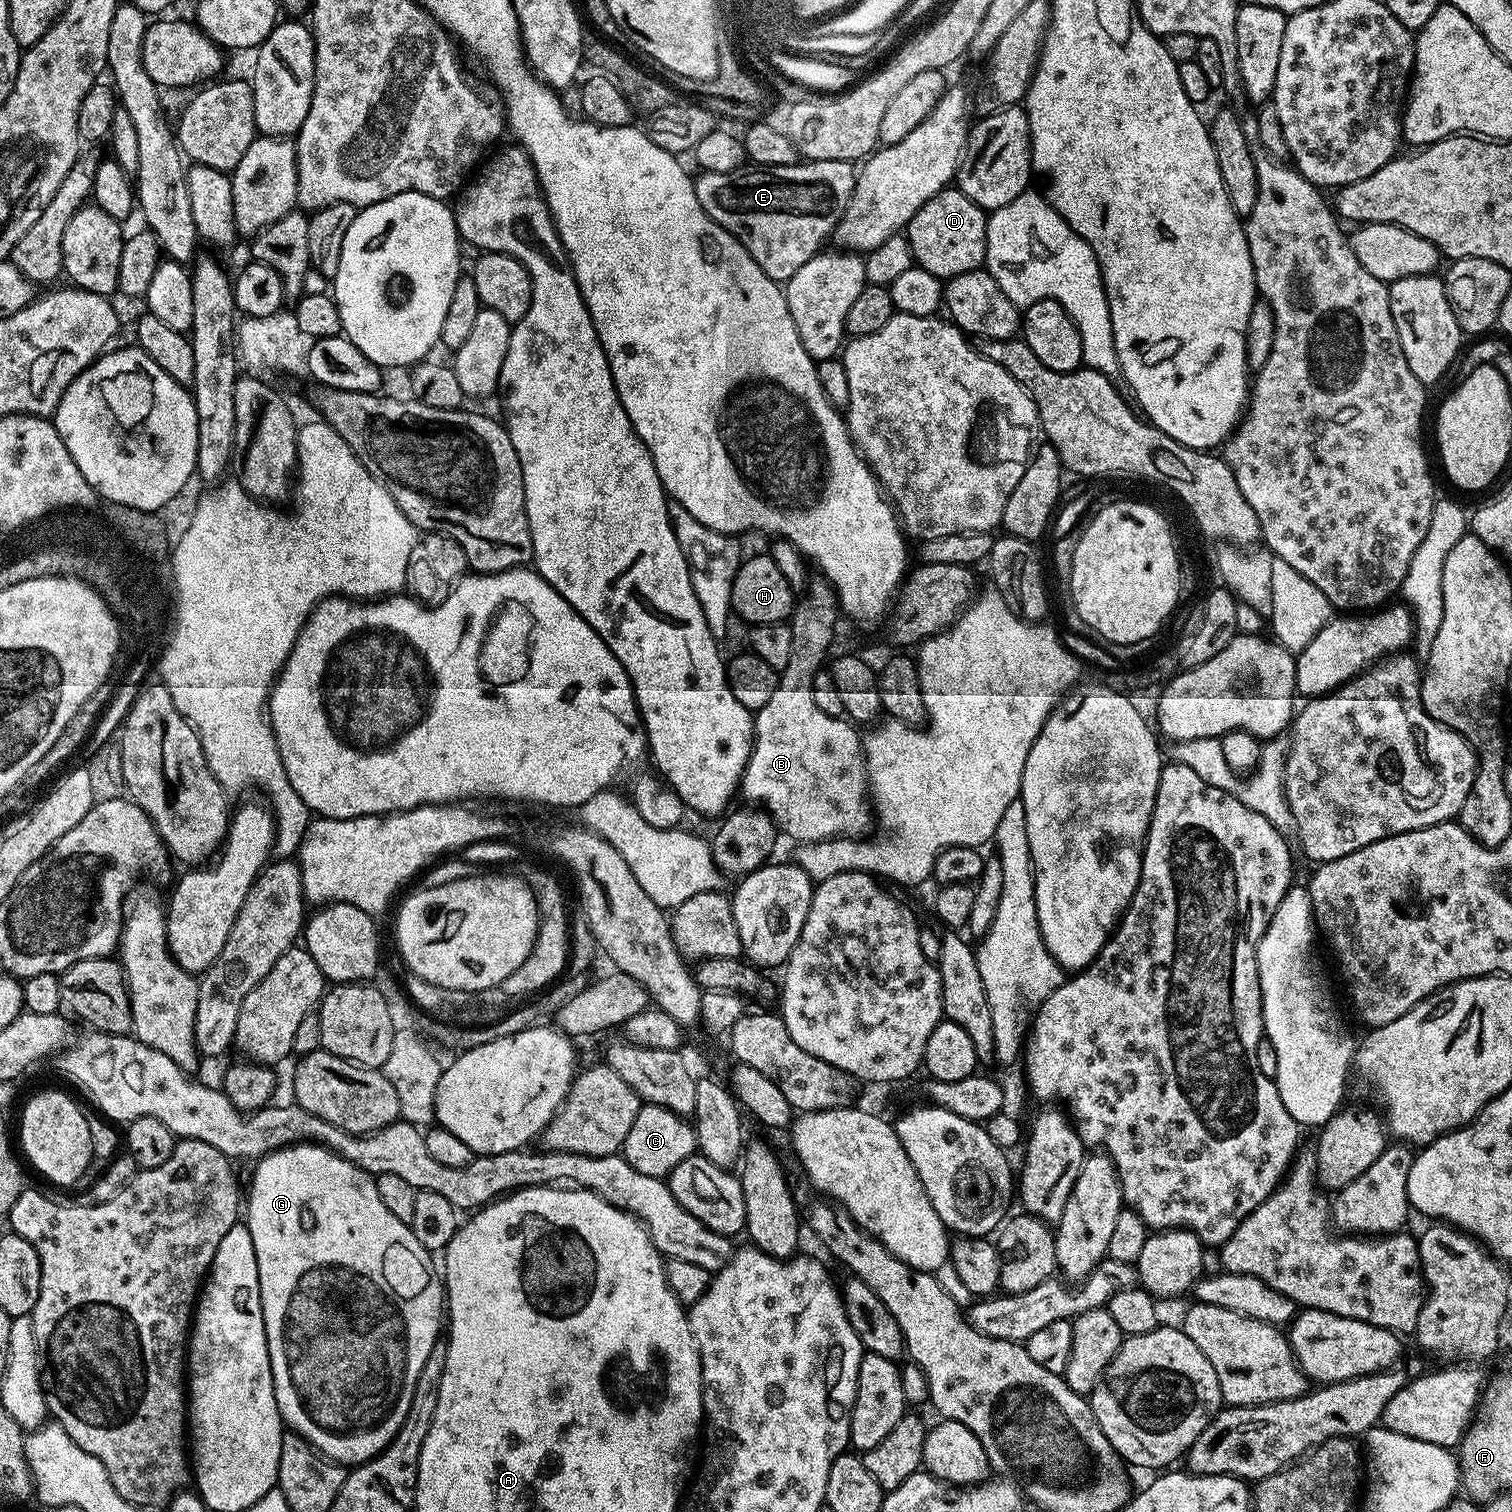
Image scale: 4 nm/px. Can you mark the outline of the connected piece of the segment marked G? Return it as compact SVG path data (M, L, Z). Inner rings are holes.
M305 1142L280 1148L277 1152L261 1156L253 1168L256 1169L252 1172L252 1185L246 1188L246 1223L250 1238L254 1238L254 1254L258 1258L264 1329L280 1418L291 1431L309 1440L322 1455L329 1456L336 1463L345 1466L363 1464L366 1460L374 1459L398 1434L402 1418L406 1418L406 1410L410 1410L418 1374L422 1374L422 1366L426 1366L426 1358L434 1342L441 1339L446 1293L437 1261L435 1264L432 1261L435 1260L433 1253L425 1250L422 1242L414 1238L411 1227L386 1210L378 1194L376 1177L354 1166L354 1162L342 1158L338 1153L331 1152L323 1144Z

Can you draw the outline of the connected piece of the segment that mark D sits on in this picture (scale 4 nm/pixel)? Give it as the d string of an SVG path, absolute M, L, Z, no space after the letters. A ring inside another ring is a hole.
M955 186L943 188L914 218L910 221L906 229L908 240L912 244L912 258L919 267L925 268L930 274L941 278L951 278L958 274L966 274L970 270L981 267L984 263L986 254L986 226L988 216L985 209L979 208L966 194L962 194L960 189Z

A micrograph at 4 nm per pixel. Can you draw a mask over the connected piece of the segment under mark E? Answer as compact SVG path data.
M804 160L790 166L752 166L726 174L700 172L695 181L702 210L706 210L706 214L710 214L710 218L714 218L714 222L721 224L731 236L738 238L738 242L742 242L750 258L762 266L768 277L786 282L827 245L824 244L827 240L829 243L852 197L856 174L857 169L851 160Z

